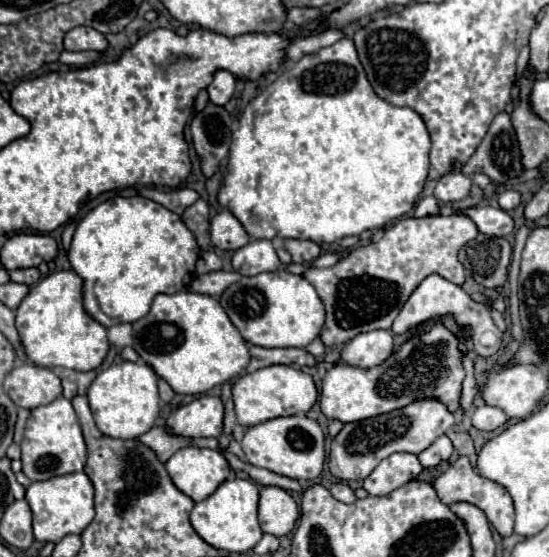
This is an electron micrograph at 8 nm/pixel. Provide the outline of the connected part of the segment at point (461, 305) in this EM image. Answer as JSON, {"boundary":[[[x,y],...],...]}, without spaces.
{"boundary":[[[432,274],[432,276],[428,276],[428,278],[412,292],[412,296],[410,296],[408,302],[404,304],[402,312],[400,312],[398,318],[394,320],[392,332],[394,332],[394,334],[406,334],[410,328],[418,328],[418,326],[422,326],[424,322],[440,320],[440,318],[446,316],[446,314],[450,314],[460,328],[464,328],[466,324],[476,324],[476,320],[484,320],[486,324],[494,324],[492,318],[490,318],[490,310],[488,310],[484,304],[476,304],[460,286],[456,286],[456,284],[448,282],[448,280],[444,280],[444,278],[436,276],[436,274]]]}

